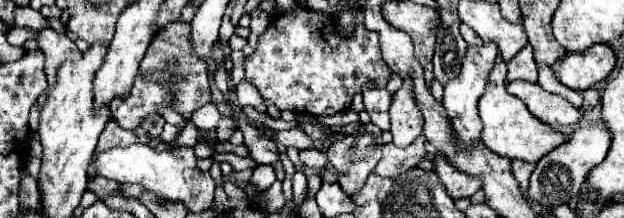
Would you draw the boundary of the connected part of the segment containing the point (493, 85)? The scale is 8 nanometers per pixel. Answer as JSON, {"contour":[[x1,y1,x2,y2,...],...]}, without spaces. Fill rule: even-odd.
{"contour":[[499,54,495,60,495,66,491,70,485,94,479,100,479,116,483,122,481,140,489,150,493,150,499,156,505,156,511,160,519,158,525,162,539,162,549,150,553,150,561,142,565,142,567,136,553,130,549,124,537,120,517,96,511,96,505,90,505,86,507,86,507,66]]}

